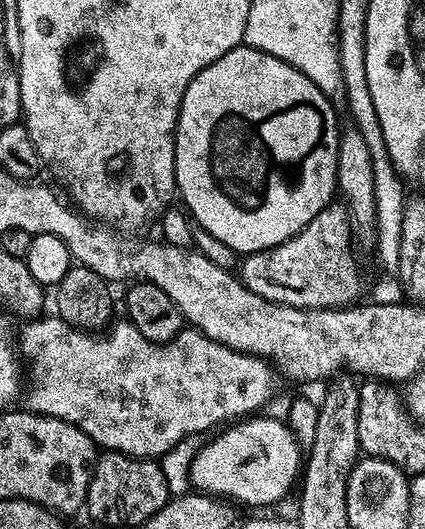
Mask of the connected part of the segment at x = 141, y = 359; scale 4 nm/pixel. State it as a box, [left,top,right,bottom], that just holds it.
[18,316,278,460]

